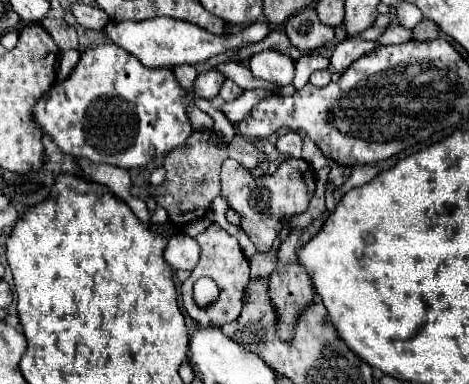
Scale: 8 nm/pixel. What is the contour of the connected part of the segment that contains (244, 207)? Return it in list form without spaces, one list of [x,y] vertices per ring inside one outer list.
[[[295,158],[285,160],[273,176],[263,176],[257,180],[251,176],[249,170],[245,170],[235,160],[225,160],[223,172],[221,172],[221,182],[223,182],[223,196],[229,200],[229,206],[241,214],[243,230],[259,252],[271,250],[273,240],[277,238],[279,230],[283,228],[281,220],[287,216],[305,212],[309,208],[309,200],[315,192],[313,170],[309,168],[309,164],[305,160],[295,160]]]

